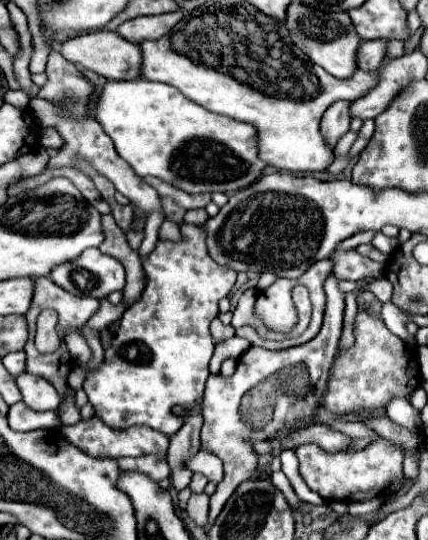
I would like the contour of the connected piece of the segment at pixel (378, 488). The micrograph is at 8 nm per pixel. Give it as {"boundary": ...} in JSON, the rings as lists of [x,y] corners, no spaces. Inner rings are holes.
{"boundary":[[[372,441],[366,449],[356,453],[326,453],[314,443],[298,445],[296,449],[300,461],[300,475],[306,485],[330,501],[366,501],[382,495],[394,481],[402,479],[402,459],[404,453],[396,449],[390,441]]]}

